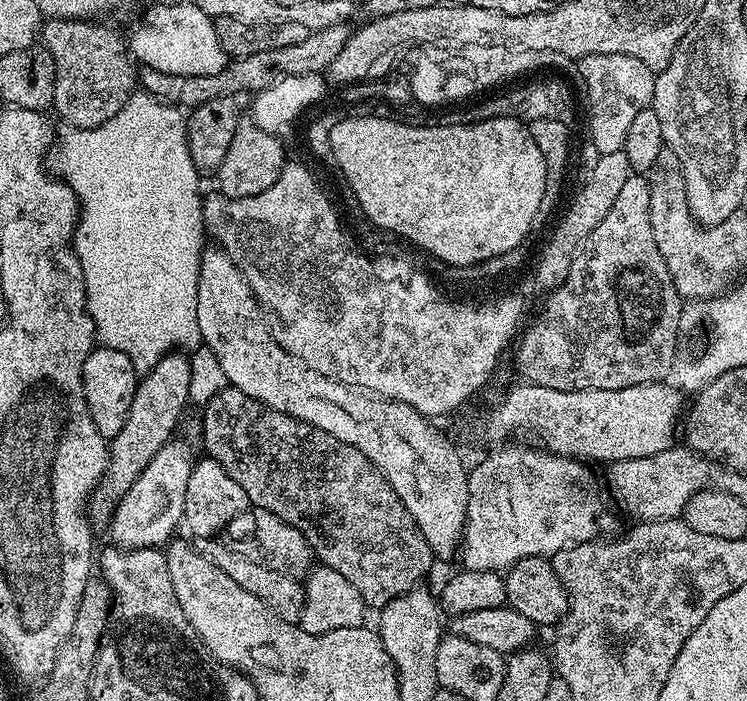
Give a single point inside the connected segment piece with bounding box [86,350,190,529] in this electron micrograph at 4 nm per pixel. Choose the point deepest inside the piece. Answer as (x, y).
(162, 393)

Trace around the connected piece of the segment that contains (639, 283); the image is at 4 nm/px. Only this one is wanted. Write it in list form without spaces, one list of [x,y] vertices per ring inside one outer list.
[[[634,174],[626,178],[622,191],[614,206],[610,206],[610,214],[594,226],[594,234],[590,234],[584,241],[576,257],[572,260],[566,278],[556,288],[547,293],[548,301],[540,308],[536,317],[531,317],[528,329],[519,337],[520,345],[516,348],[516,368],[520,371],[519,379],[526,384],[546,386],[550,390],[573,392],[574,390],[622,390],[626,386],[642,386],[643,384],[658,384],[669,379],[674,365],[677,363],[676,339],[680,336],[680,304],[682,298],[676,292],[674,282],[670,278],[670,270],[666,266],[666,258],[658,250],[658,242],[654,242],[654,230],[650,230],[650,186],[648,177],[644,174]]]

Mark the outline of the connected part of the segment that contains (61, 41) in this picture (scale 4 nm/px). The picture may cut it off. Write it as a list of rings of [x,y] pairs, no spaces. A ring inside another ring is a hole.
[[[48,20],[42,28],[42,44],[54,58],[54,98],[52,108],[74,128],[97,128],[102,126],[122,106],[128,104],[132,93],[138,88],[138,68],[131,55],[126,51],[126,40],[119,36],[109,25],[94,20]]]

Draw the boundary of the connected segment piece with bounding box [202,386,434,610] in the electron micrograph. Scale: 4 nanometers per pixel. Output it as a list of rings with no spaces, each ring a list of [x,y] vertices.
[[[231,386],[214,394],[212,401],[203,405],[202,412],[204,412],[204,416],[202,415],[202,445],[204,444],[205,450],[208,451],[205,452],[207,459],[218,462],[218,466],[222,466],[222,470],[226,470],[226,474],[230,474],[230,478],[234,478],[234,482],[238,482],[238,486],[242,486],[242,490],[246,490],[249,505],[282,518],[282,522],[286,522],[300,531],[308,545],[311,546],[313,557],[323,567],[338,570],[338,574],[342,574],[342,578],[346,578],[346,582],[350,582],[350,586],[354,586],[354,590],[358,590],[358,594],[362,594],[362,602],[369,609],[385,608],[394,598],[417,587],[423,581],[420,579],[431,570],[432,564],[434,565],[434,557],[426,538],[422,538],[422,530],[418,530],[418,522],[414,522],[410,510],[406,510],[406,506],[402,506],[402,502],[398,498],[398,494],[394,494],[390,482],[386,482],[386,478],[374,466],[374,462],[370,462],[370,458],[366,458],[366,454],[362,454],[362,450],[358,450],[353,444],[338,442],[338,438],[334,438],[326,430],[318,430],[314,425],[302,422],[297,416],[287,416],[278,410],[259,404],[254,398],[242,394],[242,390]]]

